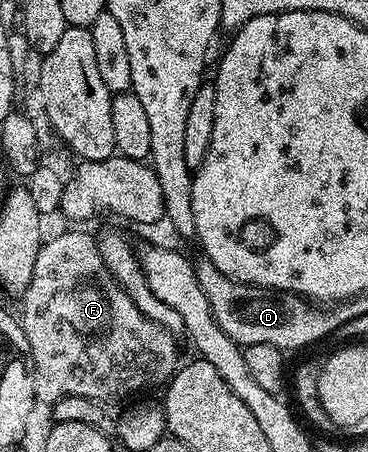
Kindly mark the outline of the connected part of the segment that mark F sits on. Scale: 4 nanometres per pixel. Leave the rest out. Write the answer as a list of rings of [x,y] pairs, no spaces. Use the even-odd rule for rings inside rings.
[[[58,233],[51,241],[43,240],[40,255],[36,255],[34,277],[20,301],[20,324],[30,348],[28,360],[34,375],[34,395],[46,407],[65,397],[83,397],[99,403],[118,401],[141,389],[169,382],[179,364],[175,334],[136,311],[136,305],[114,282],[108,267],[104,267],[95,238],[86,233]]]

